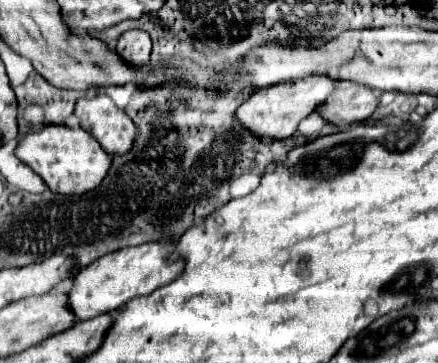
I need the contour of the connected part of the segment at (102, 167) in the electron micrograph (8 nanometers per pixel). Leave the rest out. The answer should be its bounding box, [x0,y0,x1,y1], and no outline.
[16,124,112,196]

